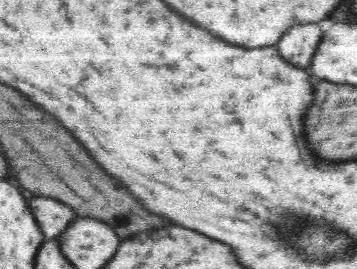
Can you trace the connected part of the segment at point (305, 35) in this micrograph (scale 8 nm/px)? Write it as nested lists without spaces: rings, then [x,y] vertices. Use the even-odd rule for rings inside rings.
[[[317,24],[295,26],[275,45],[287,63],[308,70],[313,54],[321,42],[321,36],[323,32]]]

